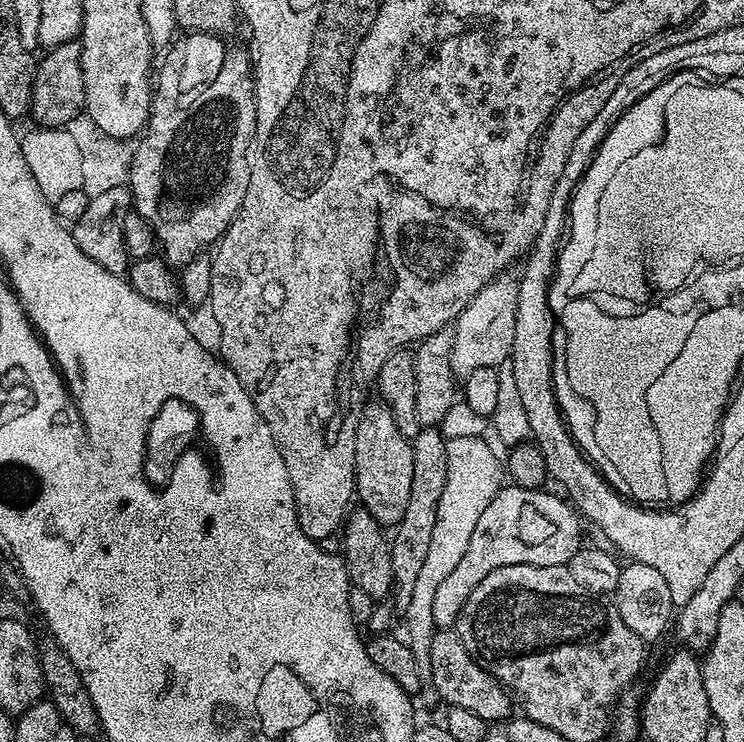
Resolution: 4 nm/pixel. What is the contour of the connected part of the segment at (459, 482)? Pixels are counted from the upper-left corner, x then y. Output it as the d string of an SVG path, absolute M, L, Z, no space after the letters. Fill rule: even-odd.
M474 436L472 438L454 438L447 441L446 448L446 486L443 487L442 498L439 499L437 522L434 534L431 535L430 550L427 551L426 562L415 579L414 596L410 606L393 627L392 635L398 642L405 643L414 655L418 665L418 678L421 689L428 691L428 701L436 702L437 695L433 689L433 671L430 663L430 646L436 631L434 622L434 594L438 594L438 586L450 574L466 554L466 546L470 546L470 536L474 534L474 526L478 526L478 518L482 518L482 510L490 506L492 499L500 493L502 487L502 460L487 444L487 439Z

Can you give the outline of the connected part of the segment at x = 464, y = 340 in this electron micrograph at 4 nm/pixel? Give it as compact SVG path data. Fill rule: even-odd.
M501 274L478 290L474 298L454 321L454 346L450 350L452 374L463 378L483 368L497 369L504 360L512 355L516 315L520 305L520 282L512 274Z

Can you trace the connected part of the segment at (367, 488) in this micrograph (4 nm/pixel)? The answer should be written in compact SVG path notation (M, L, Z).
M382 402L375 403L369 403L360 413L358 430L354 438L354 462L356 463L354 492L362 507L381 526L395 526L403 521L406 506L409 505L414 454L409 437L398 430L392 411Z

